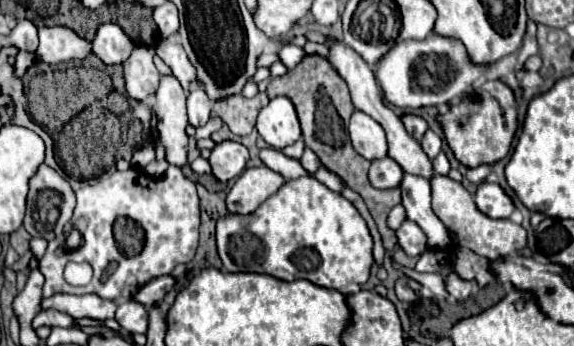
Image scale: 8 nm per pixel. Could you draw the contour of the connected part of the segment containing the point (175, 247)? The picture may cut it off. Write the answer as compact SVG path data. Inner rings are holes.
M131 166L125 172L119 172L116 167L113 167L99 177L83 182L75 190L75 196L77 196L77 206L75 206L73 218L63 228L63 234L49 242L45 256L39 260L39 270L45 276L45 284L43 284L45 298L57 292L63 292L63 294L91 294L93 292L111 302L123 302L123 300L133 298L141 290L141 286L147 284L149 280L159 278L163 274L171 274L177 264L187 264L193 260L195 250L197 250L197 238L199 238L200 200L195 190L195 182L185 178L179 166L169 166L167 172L159 178L147 176L143 170L135 166ZM75 226L81 230L83 240L79 248L67 252L65 238ZM115 242L125 256L117 252ZM71 260L91 264L93 268L91 284L71 286L65 282L63 268ZM111 260L117 260L117 268L105 282L101 282L103 262L111 262Z

